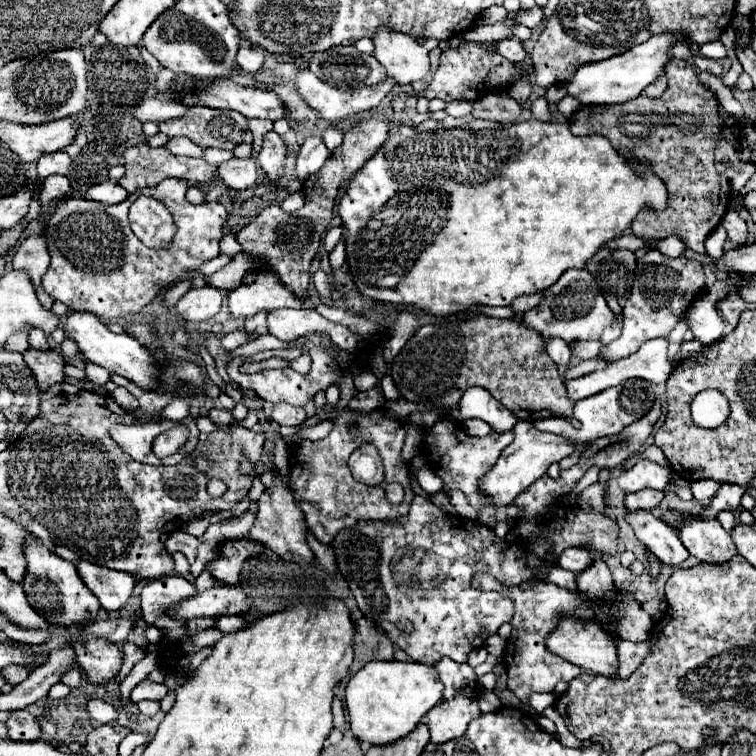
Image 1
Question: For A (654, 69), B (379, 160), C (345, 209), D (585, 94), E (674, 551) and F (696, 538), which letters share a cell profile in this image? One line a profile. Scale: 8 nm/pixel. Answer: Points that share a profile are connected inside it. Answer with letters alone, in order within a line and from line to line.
A D
B C
E
F

